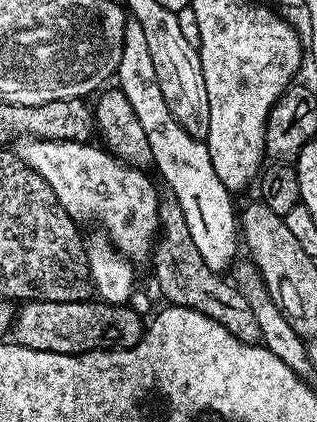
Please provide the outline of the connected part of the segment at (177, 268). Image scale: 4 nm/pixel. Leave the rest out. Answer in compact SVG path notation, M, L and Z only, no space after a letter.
M173 195L163 196L158 202L158 232L152 246L153 265L158 289L170 305L182 305L185 309L195 309L208 315L208 319L220 323L220 327L241 341L254 343L261 338L260 323L256 323L256 315L252 315L248 301L233 283L222 278L221 272L210 269L200 251L196 251L196 243L192 243L192 235L188 235L184 211L180 211L180 203Z

